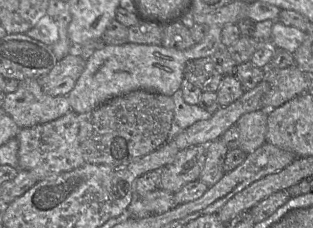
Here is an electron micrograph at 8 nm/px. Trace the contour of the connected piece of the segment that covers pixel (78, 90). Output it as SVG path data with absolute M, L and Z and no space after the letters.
M210 26L203 40L186 50L135 43L104 45L87 59L83 73L67 95L71 110L77 114L90 112L111 98L134 90L148 90L171 97L181 87L188 61L212 56L224 47L221 42L222 27Z

